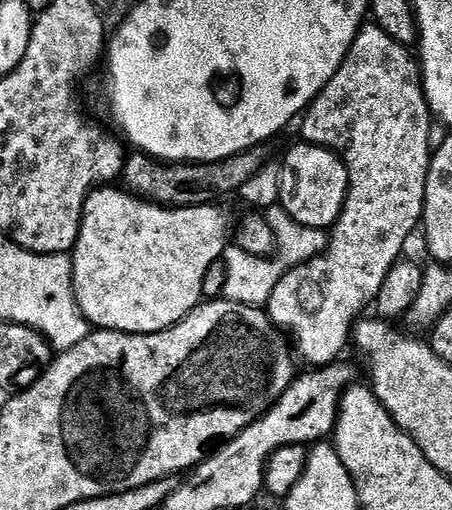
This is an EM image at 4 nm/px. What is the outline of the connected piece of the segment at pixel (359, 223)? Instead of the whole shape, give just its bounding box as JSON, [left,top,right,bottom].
[266,23,434,367]

